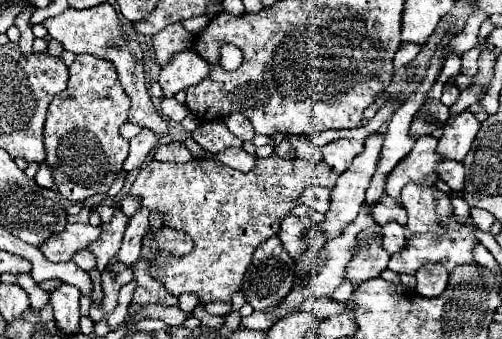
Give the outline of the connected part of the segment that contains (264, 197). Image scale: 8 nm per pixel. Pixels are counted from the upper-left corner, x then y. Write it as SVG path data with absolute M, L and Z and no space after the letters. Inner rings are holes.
M271 155L267 159L257 157L255 169L249 173L235 171L231 167L219 165L213 159L195 159L189 163L159 163L149 161L143 167L131 187L131 195L141 199L141 205L149 207L151 211L161 209L165 211L163 225L181 229L193 239L193 251L175 259L175 269L155 269L151 271L153 277L171 293L197 293L203 303L209 301L231 301L231 295L241 289L243 275L251 263L253 251L269 237L277 235L279 223L285 215L291 213L291 207L299 203L301 193L309 187L319 183L321 173L315 171L315 165L301 159L281 159Z

